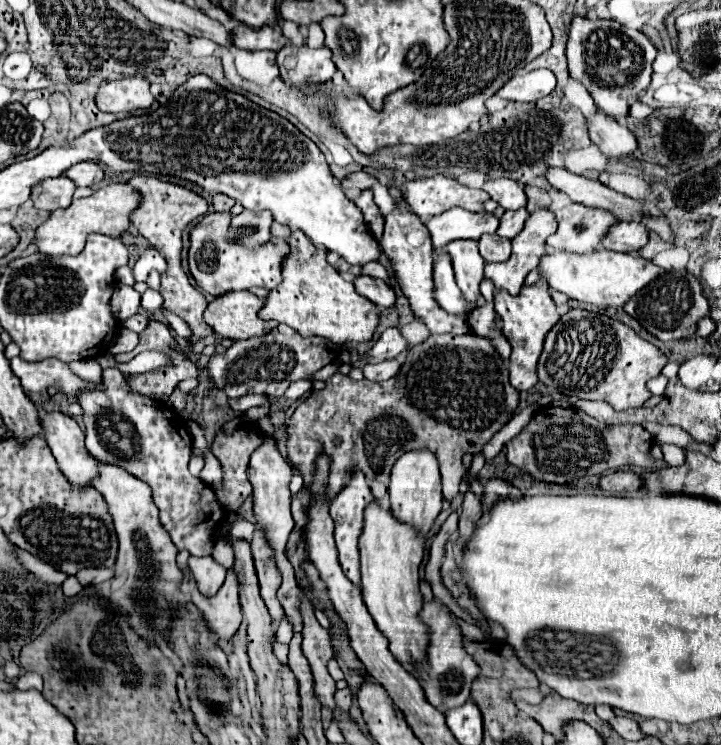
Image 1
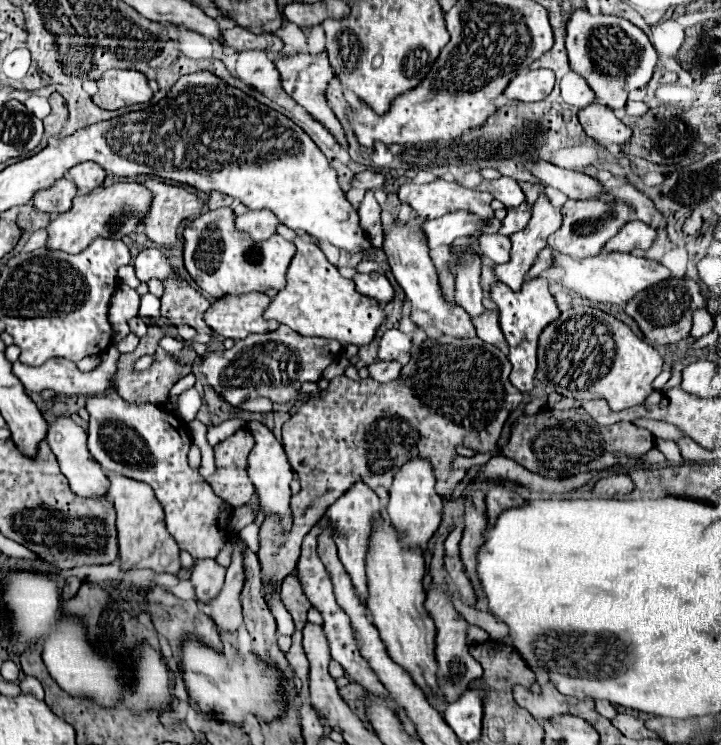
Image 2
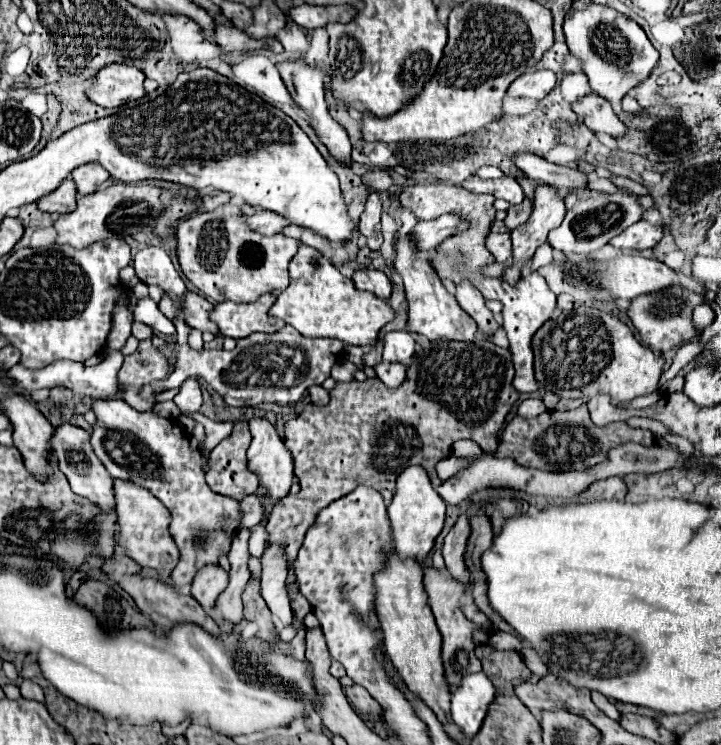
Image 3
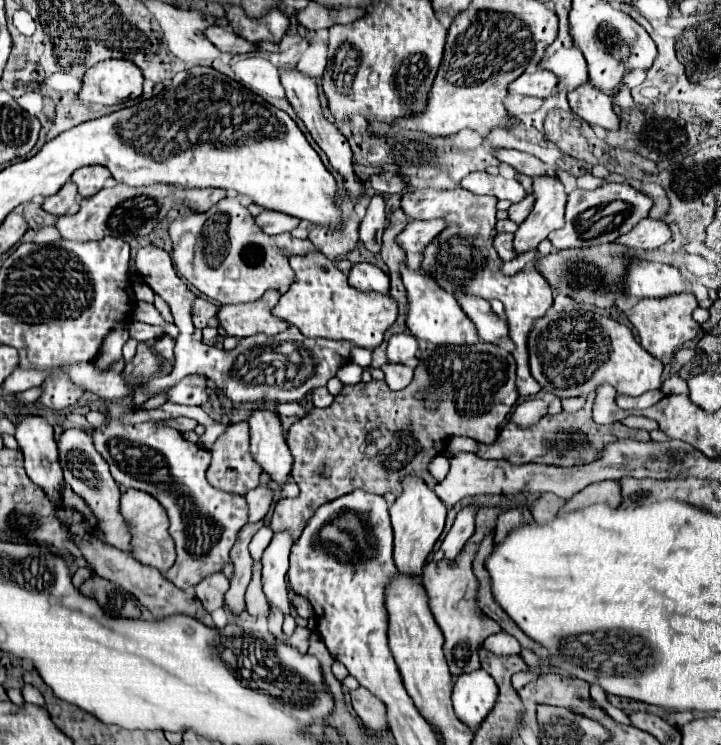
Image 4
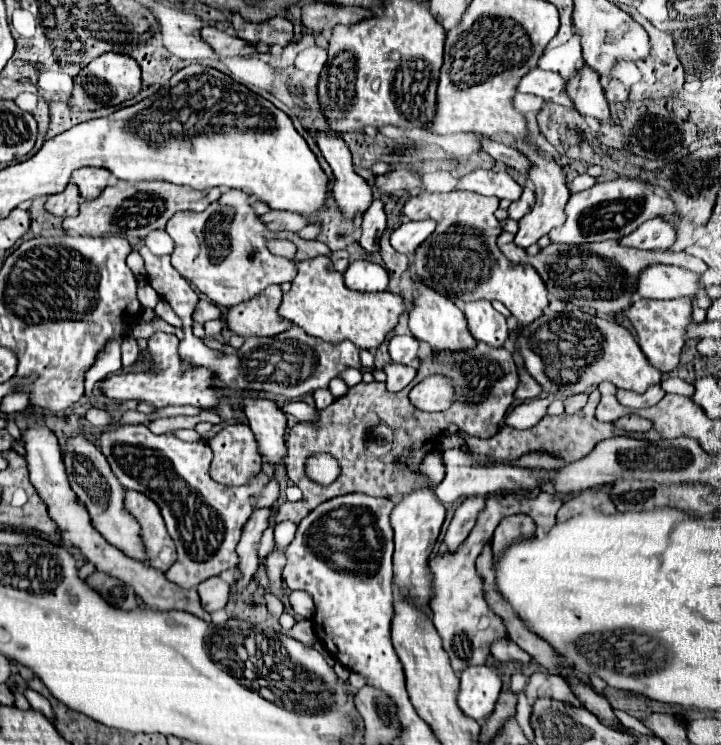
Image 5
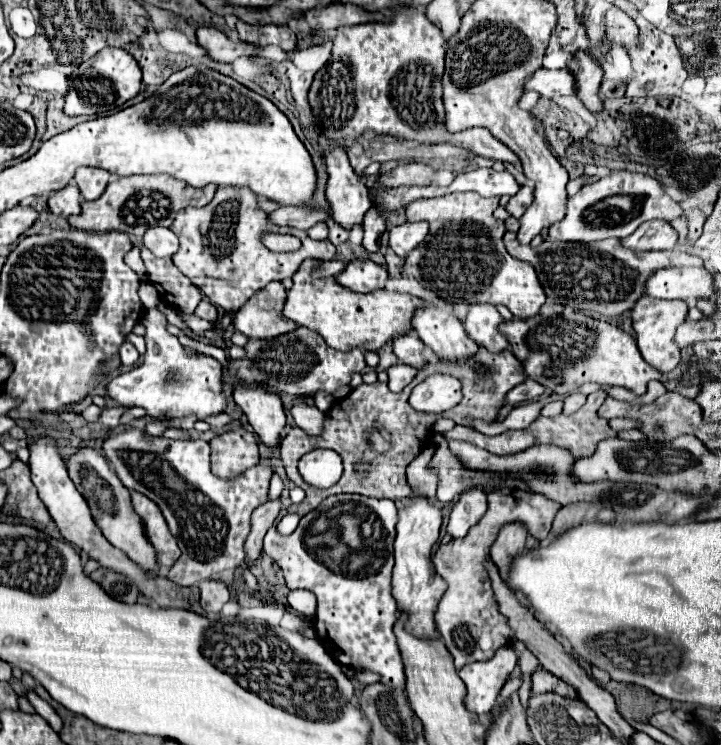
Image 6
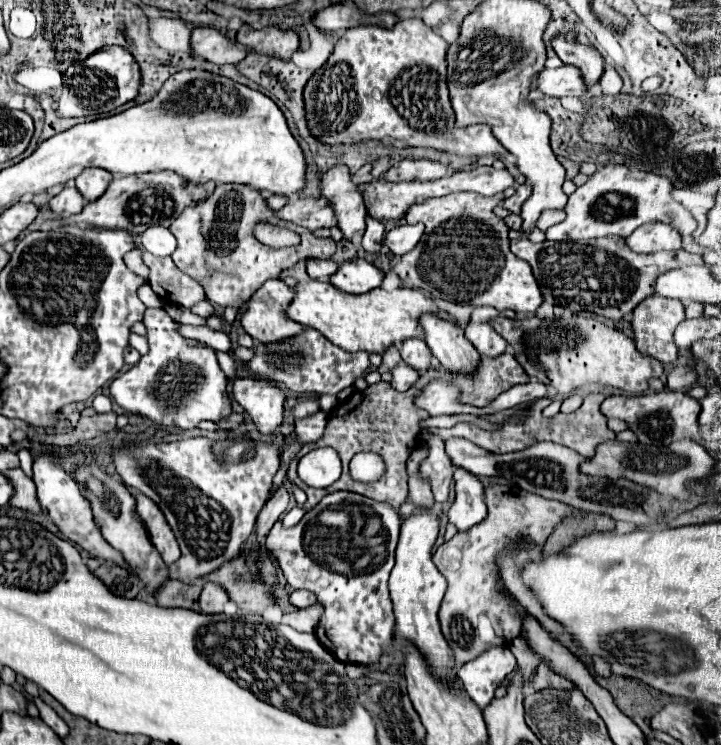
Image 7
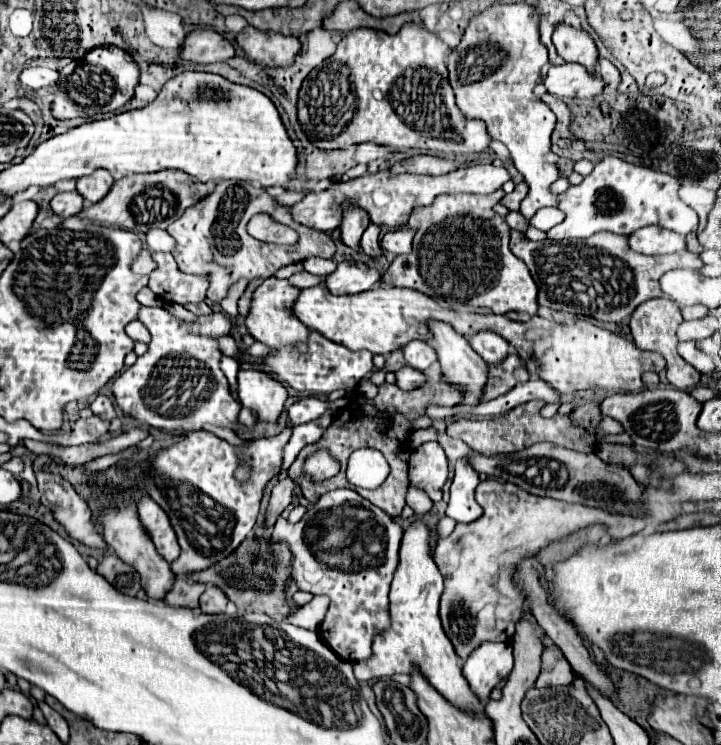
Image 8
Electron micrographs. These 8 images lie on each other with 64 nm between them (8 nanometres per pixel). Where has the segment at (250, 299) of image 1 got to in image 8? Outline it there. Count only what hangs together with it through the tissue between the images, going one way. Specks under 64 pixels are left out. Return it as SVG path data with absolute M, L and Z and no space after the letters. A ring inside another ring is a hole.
M266 278L252 294L252 308L250 314L246 316L246 328L254 336L254 340L270 346L270 348L280 348L286 344L296 344L300 350L306 350L306 338L308 338L308 328L294 318L292 304L298 298L300 288L290 286L288 280L280 278Z

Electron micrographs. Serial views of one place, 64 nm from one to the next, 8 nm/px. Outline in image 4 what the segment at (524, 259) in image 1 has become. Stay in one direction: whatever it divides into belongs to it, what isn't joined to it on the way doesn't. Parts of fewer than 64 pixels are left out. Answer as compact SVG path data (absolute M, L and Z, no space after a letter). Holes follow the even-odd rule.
M534 178L534 210L514 232L514 250L518 254L538 248L552 230L562 228L566 192L558 178Z

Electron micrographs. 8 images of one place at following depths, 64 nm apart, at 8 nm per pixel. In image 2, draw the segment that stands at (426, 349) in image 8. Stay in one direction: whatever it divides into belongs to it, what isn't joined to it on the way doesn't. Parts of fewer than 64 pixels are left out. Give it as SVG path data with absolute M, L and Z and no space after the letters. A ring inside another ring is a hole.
M398 328L386 330L380 346L378 346L378 360L396 360L402 352L410 352L412 348L412 338L404 332L400 332Z

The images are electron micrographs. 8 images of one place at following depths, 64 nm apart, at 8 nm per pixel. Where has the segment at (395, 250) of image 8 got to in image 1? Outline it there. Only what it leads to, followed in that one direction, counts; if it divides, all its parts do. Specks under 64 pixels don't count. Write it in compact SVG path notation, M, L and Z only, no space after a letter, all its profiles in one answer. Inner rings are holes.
M452 208L426 222L432 244L446 246L452 240L478 240L482 234L496 234L498 218L490 212L468 212Z

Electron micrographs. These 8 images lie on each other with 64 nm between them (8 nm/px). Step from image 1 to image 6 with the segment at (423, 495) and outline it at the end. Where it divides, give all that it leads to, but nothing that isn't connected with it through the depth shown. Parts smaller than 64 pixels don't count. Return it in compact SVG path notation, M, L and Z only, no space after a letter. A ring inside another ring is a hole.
M412 496L410 502L398 510L396 542L394 542L396 564L394 564L394 576L392 576L392 594L398 602L398 608L408 612L406 630L418 638L428 638L428 636L440 638L436 624L434 624L434 610L446 590L446 584L434 572L434 564L430 560L432 548L440 534L440 526L442 526L442 510L426 496Z

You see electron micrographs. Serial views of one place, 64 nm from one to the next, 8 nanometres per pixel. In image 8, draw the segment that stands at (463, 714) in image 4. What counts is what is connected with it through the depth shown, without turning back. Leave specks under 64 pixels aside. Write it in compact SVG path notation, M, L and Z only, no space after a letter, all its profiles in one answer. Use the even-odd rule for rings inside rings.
M484 642L464 662L462 674L470 684L470 690L486 702L492 688L506 678L514 668L512 646L508 642Z

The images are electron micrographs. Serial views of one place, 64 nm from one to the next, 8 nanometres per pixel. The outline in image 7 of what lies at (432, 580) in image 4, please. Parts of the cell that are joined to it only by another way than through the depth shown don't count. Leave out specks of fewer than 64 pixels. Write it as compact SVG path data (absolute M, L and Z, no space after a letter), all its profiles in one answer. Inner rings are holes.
M488 486L484 488L484 502L488 506L488 516L472 526L470 530L456 534L452 540L438 546L432 560L438 570L448 580L448 590L444 594L440 606L440 626L442 634L454 652L456 668L478 658L490 646L504 646L520 636L520 618L518 606L510 606L506 596L500 594L498 586L498 566L496 556L512 538L518 534L528 542L542 546L554 526L564 518L576 512L576 508L564 506L562 502L550 502L546 498L538 498L538 494L530 494L520 490L518 486Z

